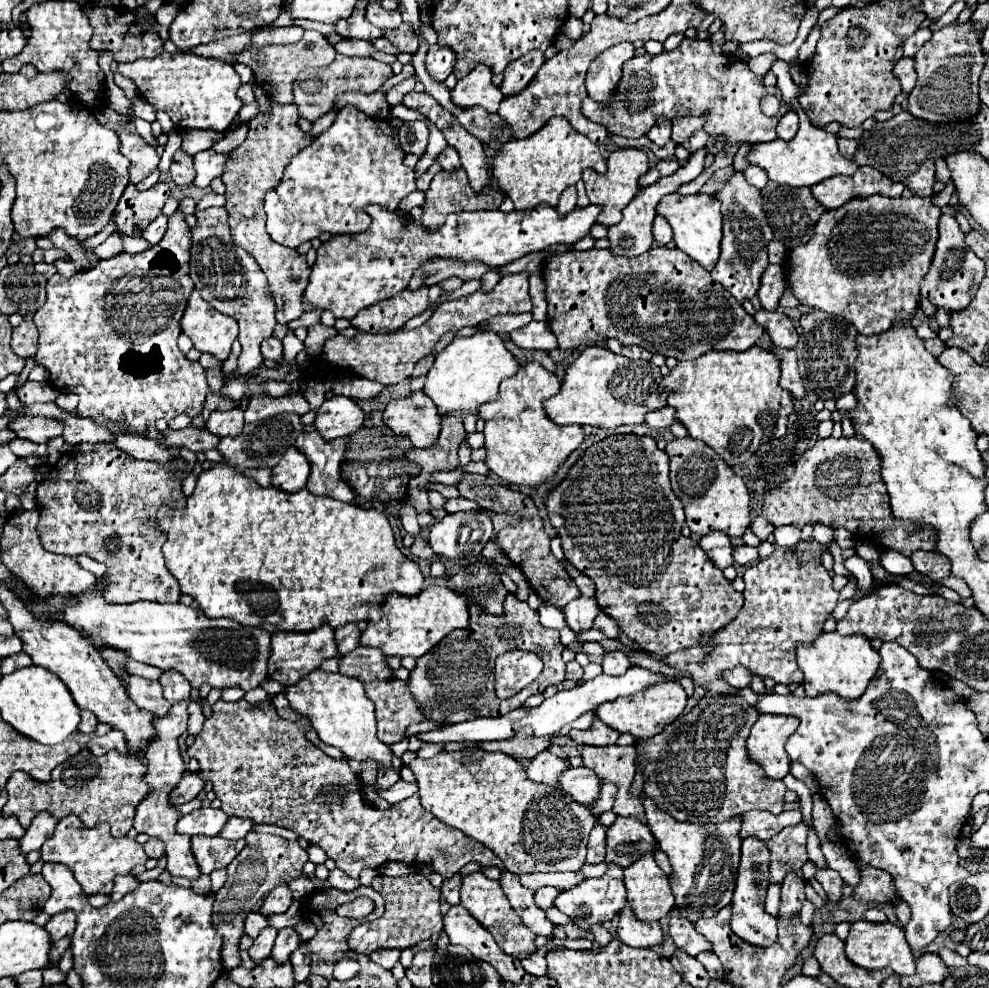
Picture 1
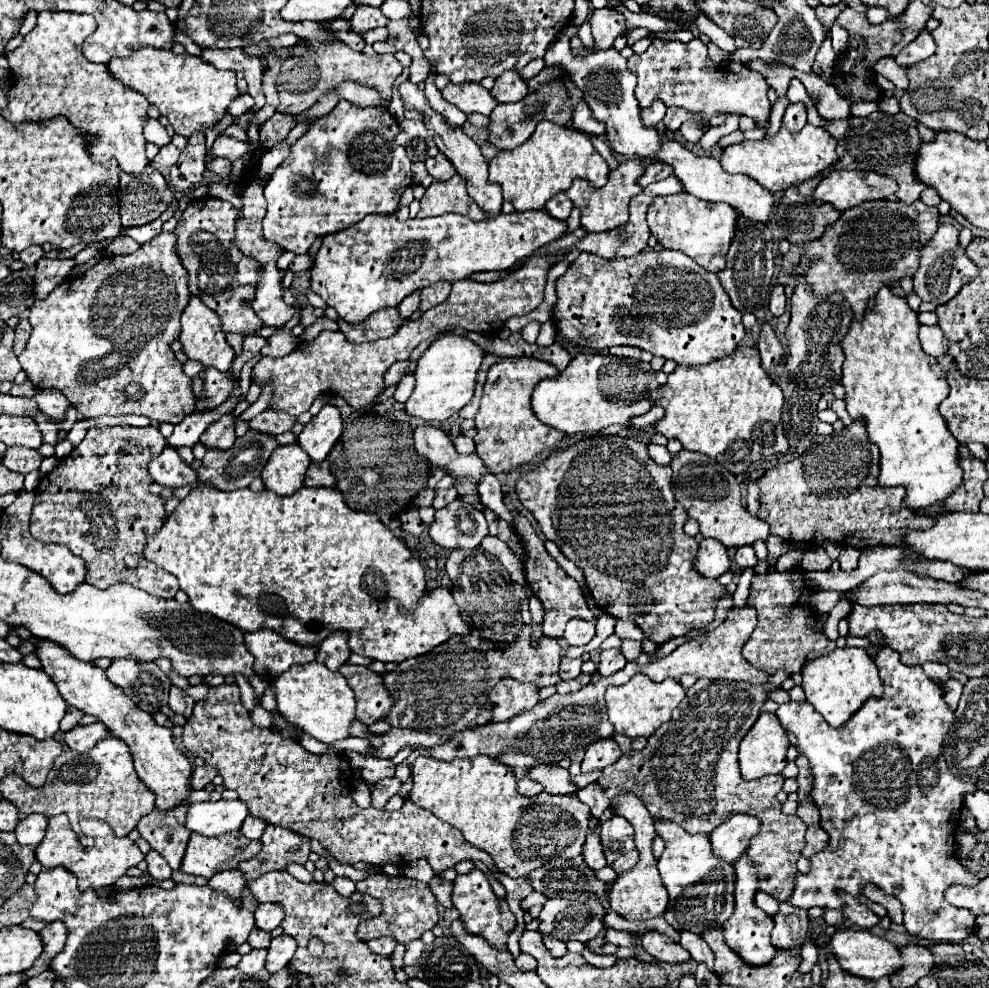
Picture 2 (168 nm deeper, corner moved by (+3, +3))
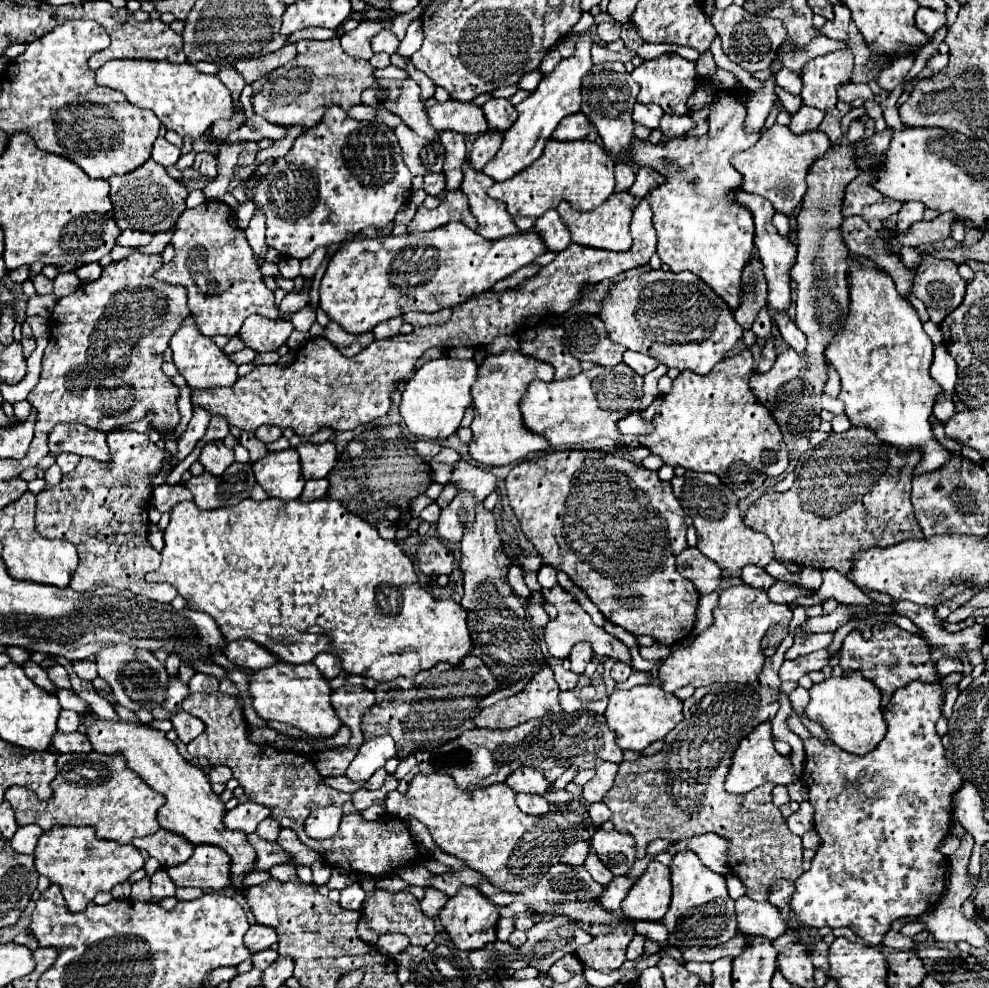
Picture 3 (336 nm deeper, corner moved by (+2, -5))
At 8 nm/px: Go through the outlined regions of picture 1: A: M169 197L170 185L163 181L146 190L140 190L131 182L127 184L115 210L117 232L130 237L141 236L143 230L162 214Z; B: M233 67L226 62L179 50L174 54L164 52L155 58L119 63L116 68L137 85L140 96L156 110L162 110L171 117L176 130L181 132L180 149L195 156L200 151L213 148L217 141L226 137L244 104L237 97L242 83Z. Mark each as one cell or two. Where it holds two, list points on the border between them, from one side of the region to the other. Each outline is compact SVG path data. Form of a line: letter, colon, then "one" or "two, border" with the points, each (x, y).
A: one
B: two, border (180, 130), (194, 128), (214, 129), (225, 132)

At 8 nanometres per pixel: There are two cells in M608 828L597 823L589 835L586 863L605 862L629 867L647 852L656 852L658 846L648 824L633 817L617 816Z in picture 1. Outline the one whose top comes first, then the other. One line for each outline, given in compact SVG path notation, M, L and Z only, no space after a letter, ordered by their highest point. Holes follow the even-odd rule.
M617 816L616 818L614 823L606 828L606 863L619 865L619 868L629 867L644 853L658 850L656 841L648 829L648 824L633 817Z
M597 823L589 835L586 863L597 864L605 862L606 858L606 827Z

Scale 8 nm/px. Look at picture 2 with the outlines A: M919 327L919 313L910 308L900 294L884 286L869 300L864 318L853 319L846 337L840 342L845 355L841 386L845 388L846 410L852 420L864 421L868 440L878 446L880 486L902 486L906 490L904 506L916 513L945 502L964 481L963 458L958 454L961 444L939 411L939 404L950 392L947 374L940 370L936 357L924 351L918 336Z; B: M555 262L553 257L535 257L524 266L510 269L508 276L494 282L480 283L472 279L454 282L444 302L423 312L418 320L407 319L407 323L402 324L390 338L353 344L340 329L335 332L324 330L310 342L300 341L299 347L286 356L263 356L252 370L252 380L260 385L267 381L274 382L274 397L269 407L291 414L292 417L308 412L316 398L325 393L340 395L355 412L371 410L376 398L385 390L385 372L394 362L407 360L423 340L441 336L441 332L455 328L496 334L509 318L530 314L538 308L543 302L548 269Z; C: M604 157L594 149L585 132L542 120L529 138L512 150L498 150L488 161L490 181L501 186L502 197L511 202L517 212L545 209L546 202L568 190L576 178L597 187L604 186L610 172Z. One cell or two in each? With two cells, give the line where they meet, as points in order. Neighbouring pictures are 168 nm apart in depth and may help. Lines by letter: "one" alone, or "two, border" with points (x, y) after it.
A: one
B: one
C: one

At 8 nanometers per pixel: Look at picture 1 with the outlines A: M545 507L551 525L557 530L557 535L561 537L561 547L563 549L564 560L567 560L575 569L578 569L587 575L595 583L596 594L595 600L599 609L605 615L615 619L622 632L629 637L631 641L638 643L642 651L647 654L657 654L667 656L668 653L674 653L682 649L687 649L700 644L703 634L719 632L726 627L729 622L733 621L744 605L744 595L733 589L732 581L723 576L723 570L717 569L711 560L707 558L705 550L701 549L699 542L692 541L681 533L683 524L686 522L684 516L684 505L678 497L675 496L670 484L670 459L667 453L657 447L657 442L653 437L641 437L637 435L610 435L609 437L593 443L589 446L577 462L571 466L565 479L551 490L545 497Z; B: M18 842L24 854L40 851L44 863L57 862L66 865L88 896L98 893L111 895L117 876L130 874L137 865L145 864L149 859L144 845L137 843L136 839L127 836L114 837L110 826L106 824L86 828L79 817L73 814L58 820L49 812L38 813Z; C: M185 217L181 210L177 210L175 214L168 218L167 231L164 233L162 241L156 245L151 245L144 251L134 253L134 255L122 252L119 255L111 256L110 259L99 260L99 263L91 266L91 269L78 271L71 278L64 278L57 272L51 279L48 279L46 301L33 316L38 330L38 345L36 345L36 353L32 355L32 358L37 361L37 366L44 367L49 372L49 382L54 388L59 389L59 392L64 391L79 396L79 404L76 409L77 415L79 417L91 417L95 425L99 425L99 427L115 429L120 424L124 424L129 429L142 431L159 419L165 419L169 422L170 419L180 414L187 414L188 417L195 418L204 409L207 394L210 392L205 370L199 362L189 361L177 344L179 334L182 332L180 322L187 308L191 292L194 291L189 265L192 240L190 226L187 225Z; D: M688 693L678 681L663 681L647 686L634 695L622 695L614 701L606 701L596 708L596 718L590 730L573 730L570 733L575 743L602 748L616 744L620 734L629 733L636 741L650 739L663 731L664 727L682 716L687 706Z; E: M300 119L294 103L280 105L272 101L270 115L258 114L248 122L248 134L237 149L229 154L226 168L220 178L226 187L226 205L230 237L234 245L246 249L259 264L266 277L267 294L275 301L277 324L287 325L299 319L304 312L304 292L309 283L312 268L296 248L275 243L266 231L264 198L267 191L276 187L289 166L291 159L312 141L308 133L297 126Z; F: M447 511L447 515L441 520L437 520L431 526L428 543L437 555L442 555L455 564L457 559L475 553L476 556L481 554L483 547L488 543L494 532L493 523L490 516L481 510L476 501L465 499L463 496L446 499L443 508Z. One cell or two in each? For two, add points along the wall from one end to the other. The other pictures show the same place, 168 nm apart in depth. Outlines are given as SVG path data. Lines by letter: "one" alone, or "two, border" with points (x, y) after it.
A: one
B: two, border (58, 820), (54, 831), (42, 843), (40, 850)
C: one
D: two, border (596, 718), (598, 717), (619, 734)
E: one
F: two, border (480, 510), (457, 511), (449, 514)

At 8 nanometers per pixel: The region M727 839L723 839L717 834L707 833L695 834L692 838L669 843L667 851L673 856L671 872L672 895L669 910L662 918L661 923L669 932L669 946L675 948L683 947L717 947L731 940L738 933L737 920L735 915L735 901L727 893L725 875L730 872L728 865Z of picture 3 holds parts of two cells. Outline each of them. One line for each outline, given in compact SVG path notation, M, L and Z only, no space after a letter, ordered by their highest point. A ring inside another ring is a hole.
M707 833L700 836L695 834L692 838L669 843L666 852L671 856L676 856L682 850L692 851L706 868L725 877L730 872L728 846L728 840L717 836L717 834Z
M689 850L673 856L671 872L672 895L669 910L661 923L669 932L669 946L717 947L731 940L738 933L735 901L727 893L725 877L713 873Z

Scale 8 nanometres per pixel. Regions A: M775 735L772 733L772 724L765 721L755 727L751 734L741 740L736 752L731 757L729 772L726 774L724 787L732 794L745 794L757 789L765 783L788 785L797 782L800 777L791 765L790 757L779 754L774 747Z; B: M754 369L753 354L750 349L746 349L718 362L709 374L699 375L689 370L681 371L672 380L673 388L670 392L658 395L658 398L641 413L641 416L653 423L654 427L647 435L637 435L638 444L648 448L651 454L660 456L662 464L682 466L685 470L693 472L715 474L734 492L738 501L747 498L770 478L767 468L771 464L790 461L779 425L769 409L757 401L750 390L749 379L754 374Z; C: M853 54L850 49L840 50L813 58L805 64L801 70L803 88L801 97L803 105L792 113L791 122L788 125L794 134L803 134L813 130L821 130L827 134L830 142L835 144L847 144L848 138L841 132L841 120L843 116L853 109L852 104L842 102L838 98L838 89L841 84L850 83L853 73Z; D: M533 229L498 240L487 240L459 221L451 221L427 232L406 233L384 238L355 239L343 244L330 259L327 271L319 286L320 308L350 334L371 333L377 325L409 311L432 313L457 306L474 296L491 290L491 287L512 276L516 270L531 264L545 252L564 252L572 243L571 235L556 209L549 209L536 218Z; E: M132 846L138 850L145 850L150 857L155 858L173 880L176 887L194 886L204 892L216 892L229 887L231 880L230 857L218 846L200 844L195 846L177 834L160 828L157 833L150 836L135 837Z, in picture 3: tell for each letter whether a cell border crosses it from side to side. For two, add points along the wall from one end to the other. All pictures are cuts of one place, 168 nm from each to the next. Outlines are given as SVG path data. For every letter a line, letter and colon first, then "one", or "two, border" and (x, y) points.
A: one
B: one
C: two, border (803, 104), (818, 108), (824, 114), (818, 128)
D: two, border (533, 229), (540, 235), (547, 250)
E: two, border (195, 846), (192, 854), (185, 861), (166, 869)

